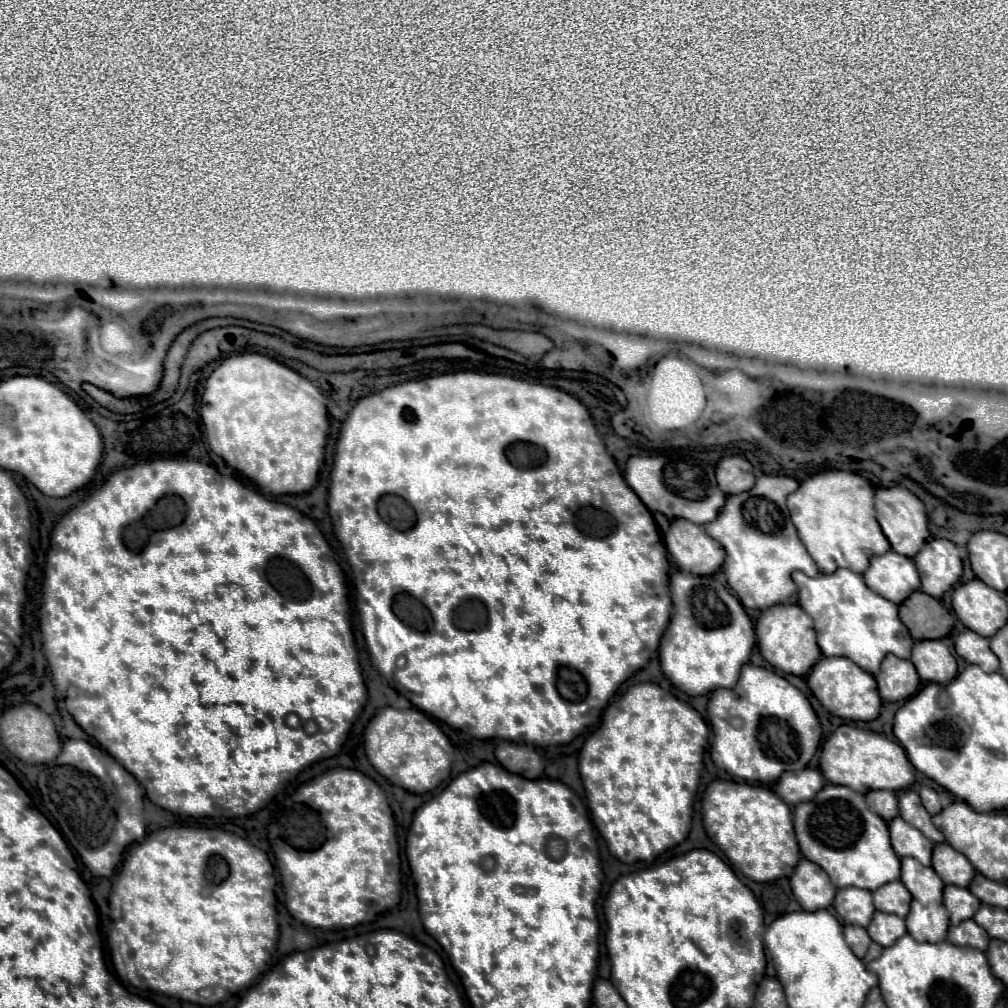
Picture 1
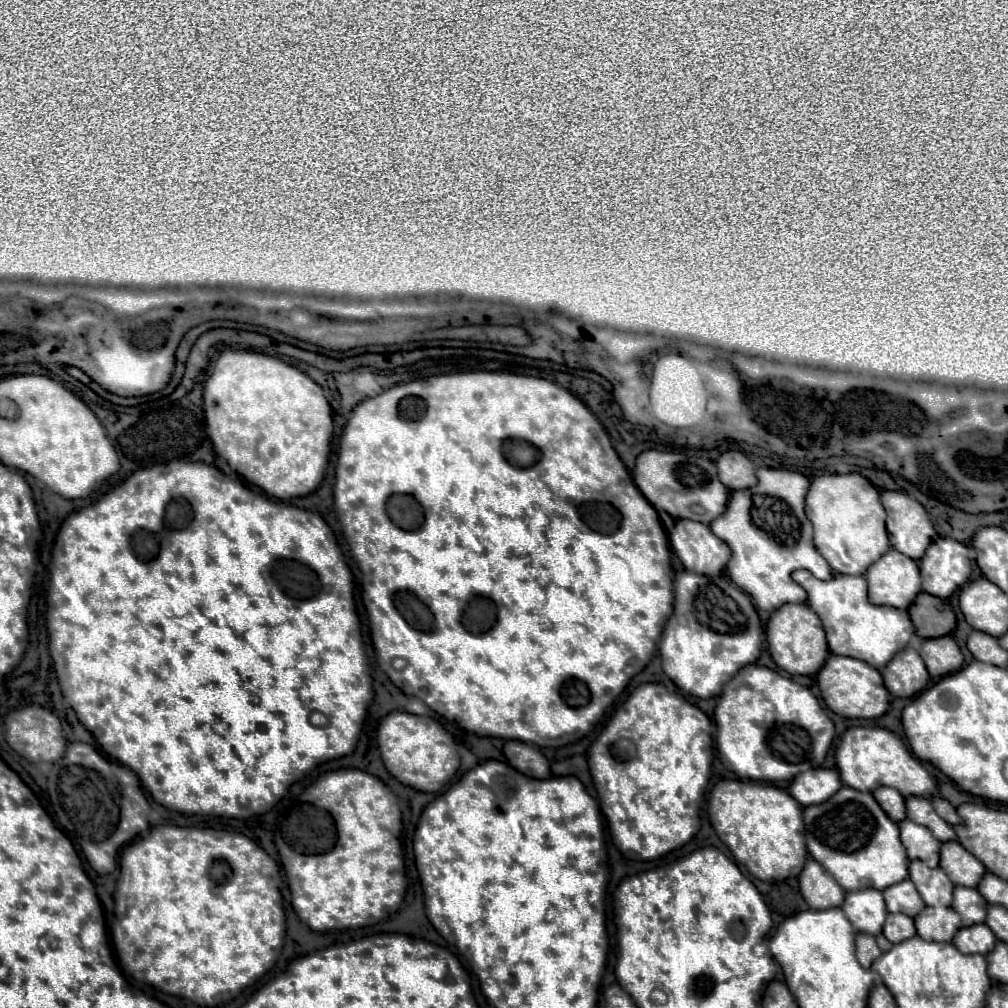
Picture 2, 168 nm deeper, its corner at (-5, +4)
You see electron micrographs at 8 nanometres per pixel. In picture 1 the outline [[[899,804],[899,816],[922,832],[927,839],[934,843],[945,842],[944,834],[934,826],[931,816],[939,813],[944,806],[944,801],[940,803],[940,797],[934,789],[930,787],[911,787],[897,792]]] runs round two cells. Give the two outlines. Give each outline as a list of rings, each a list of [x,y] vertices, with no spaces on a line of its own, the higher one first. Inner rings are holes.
[[[911,787],[897,792],[899,804],[899,816],[909,823],[911,827],[915,827],[922,832],[927,839],[934,843],[945,842],[944,834],[934,826],[930,812],[926,811],[919,797],[918,789]]]
[[[918,787],[919,797],[922,800],[922,805],[925,807],[926,811],[930,812],[930,816],[936,815],[939,813],[944,806],[944,801],[940,803],[940,797],[934,789],[930,787]]]

